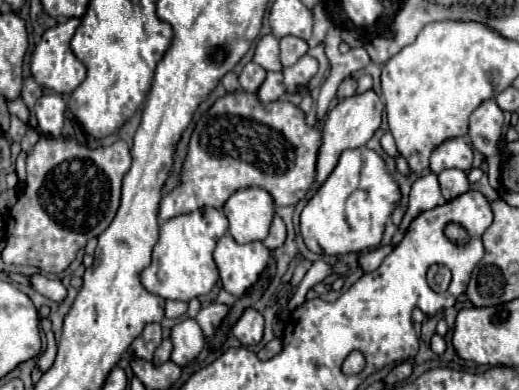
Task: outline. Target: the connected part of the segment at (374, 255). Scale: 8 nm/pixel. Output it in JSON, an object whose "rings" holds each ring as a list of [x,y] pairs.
{"rings":[[[385,245],[385,247],[377,247],[377,249],[369,251],[367,255],[359,257],[359,265],[363,265],[365,271],[375,271],[375,269],[381,265],[381,261],[385,259],[385,255],[391,253],[391,249],[393,249],[393,247],[389,247],[389,245]]]}

